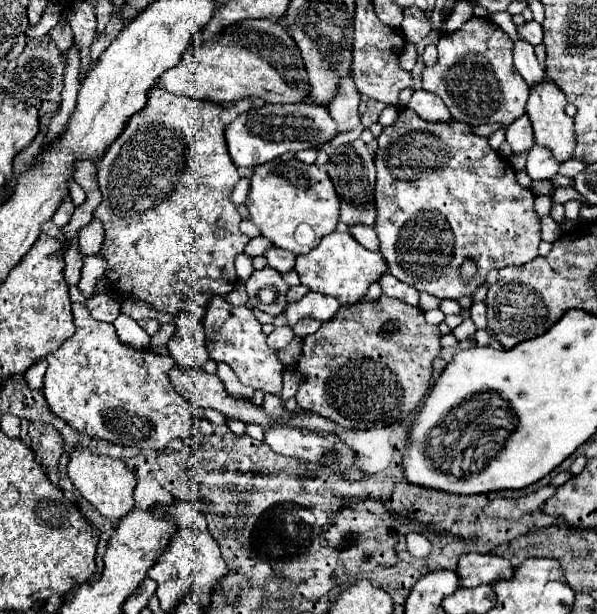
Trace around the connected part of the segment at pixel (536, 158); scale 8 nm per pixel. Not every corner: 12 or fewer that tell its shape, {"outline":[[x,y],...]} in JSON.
{"outline":[[533,145],[527,153],[531,179],[553,177],[559,169],[551,151]]}

